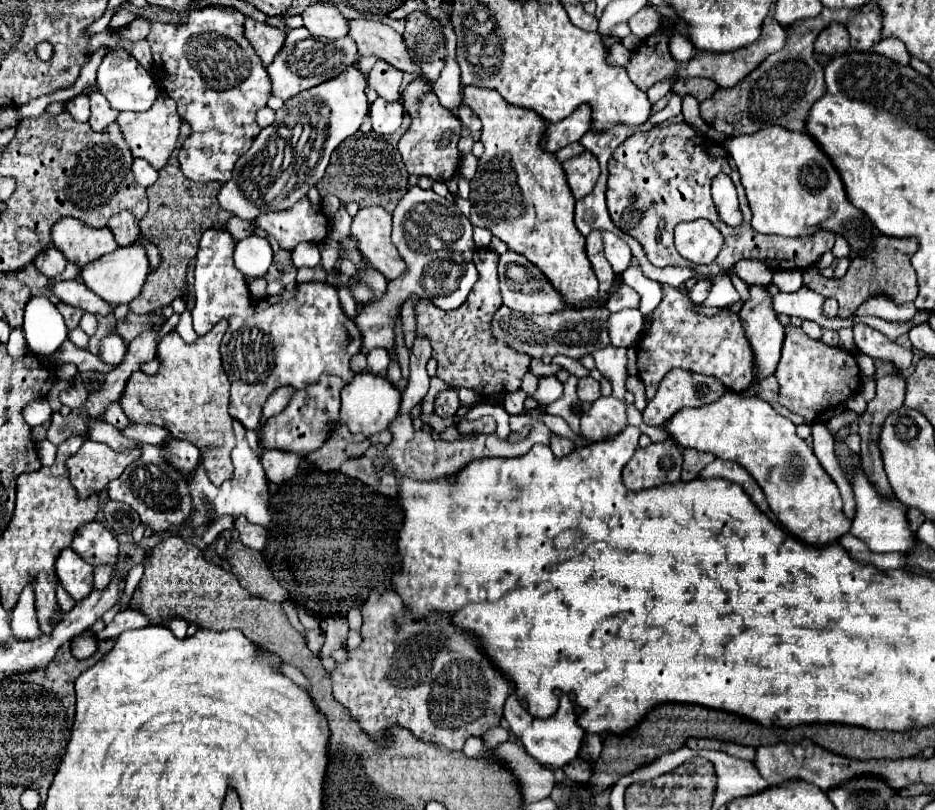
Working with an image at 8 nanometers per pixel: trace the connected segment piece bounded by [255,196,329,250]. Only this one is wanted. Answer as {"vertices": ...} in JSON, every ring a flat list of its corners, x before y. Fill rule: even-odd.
{"vertices":[[307,196,293,208,259,214,259,228,273,236,283,250,293,250,299,242,321,242,329,232,329,218]]}

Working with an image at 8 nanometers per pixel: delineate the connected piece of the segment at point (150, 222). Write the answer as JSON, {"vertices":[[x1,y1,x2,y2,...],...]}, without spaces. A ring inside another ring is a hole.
{"vertices":[[183,122,177,146,175,146,169,162,159,172,157,182,147,188,149,210,147,210,145,218,139,222,139,226,141,226,141,232,145,236,157,240,155,246,159,246,159,250,161,250,163,262,161,262,159,270,149,274,141,294,129,304,129,310,133,314,139,314,139,316,149,314,149,312,157,312,165,304,169,304,175,298,185,294,185,270,187,270,189,262,197,254,201,234,205,230,209,230,215,220,225,222,225,220,229,220,233,216,233,214,221,210,221,206,217,202,217,194,219,194,219,190,223,186,221,182,193,182,193,180,189,180,189,178,185,178,181,174,177,154,179,154,181,146,183,146,183,140,187,136,189,136,189,126]]}

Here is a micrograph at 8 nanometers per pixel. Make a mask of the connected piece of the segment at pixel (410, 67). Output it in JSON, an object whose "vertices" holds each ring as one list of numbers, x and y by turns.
{"vertices":[[347,20,349,34,357,46,359,56,373,56,377,60,385,60,391,66,403,72,417,72,421,76,421,68,409,58,409,52,403,44,403,36,397,34,391,26,379,20]]}

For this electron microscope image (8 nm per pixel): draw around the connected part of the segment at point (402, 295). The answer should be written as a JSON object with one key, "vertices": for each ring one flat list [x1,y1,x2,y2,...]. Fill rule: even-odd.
{"vertices":[[411,186,407,194,399,200,393,212,393,244,397,246,403,260,407,260,407,274,391,280,387,286,387,294,357,312,355,324,363,334,361,352,367,354,375,348,387,348,391,354,389,364,389,382,401,380,399,362,393,358,393,322,399,314,399,308,409,294,417,294,419,298,429,298,441,310,453,310,461,306,477,282,477,270,473,264,473,226,463,218,453,198,443,198,433,190,421,190,419,186],[453,218,455,230,453,230]]}

